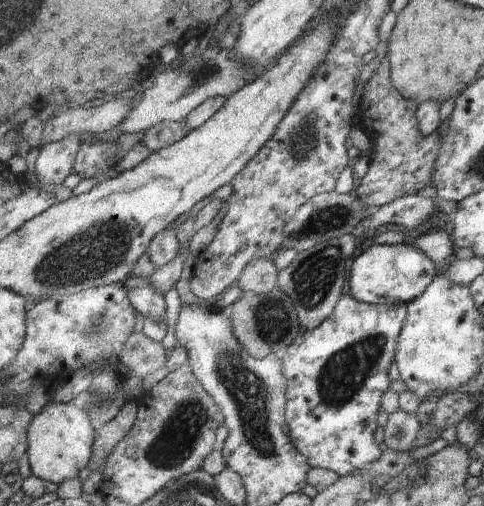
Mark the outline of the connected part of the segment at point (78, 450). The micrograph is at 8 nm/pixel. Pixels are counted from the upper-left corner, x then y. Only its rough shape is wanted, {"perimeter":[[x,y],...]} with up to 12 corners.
{"perimeter":[[50,401],[33,416],[27,458],[58,486],[94,457],[91,416]]}

